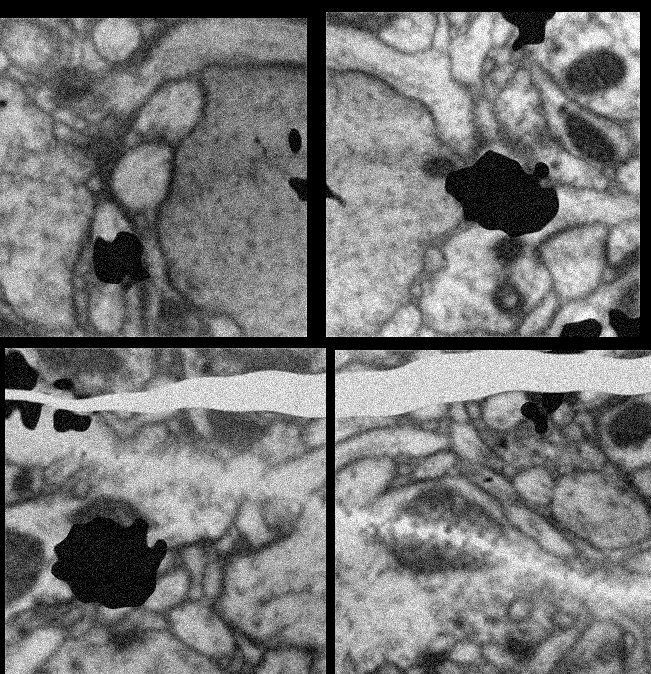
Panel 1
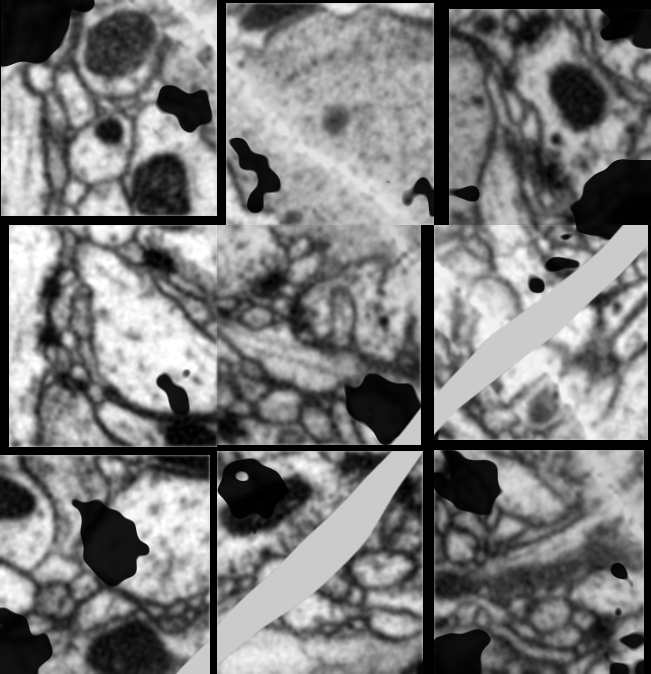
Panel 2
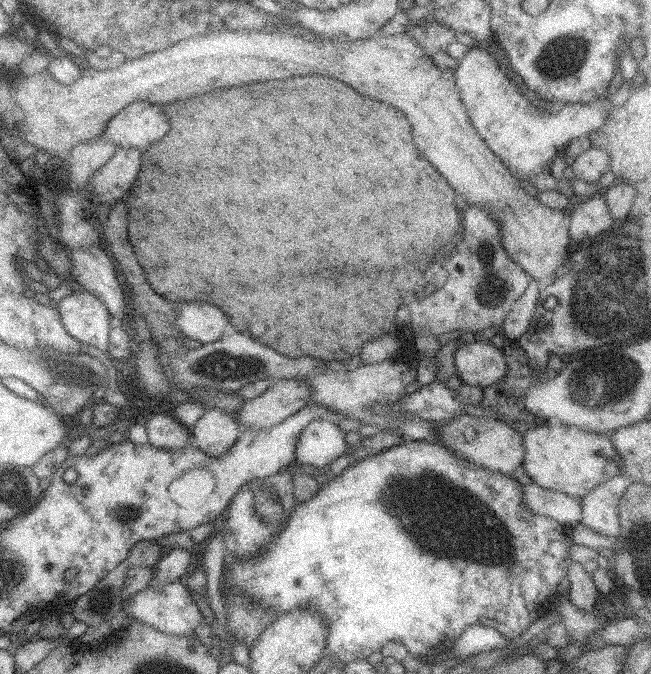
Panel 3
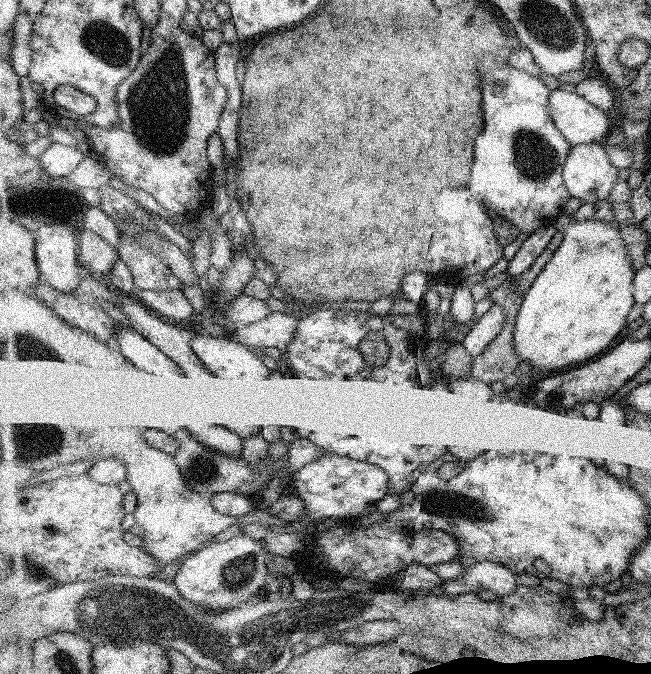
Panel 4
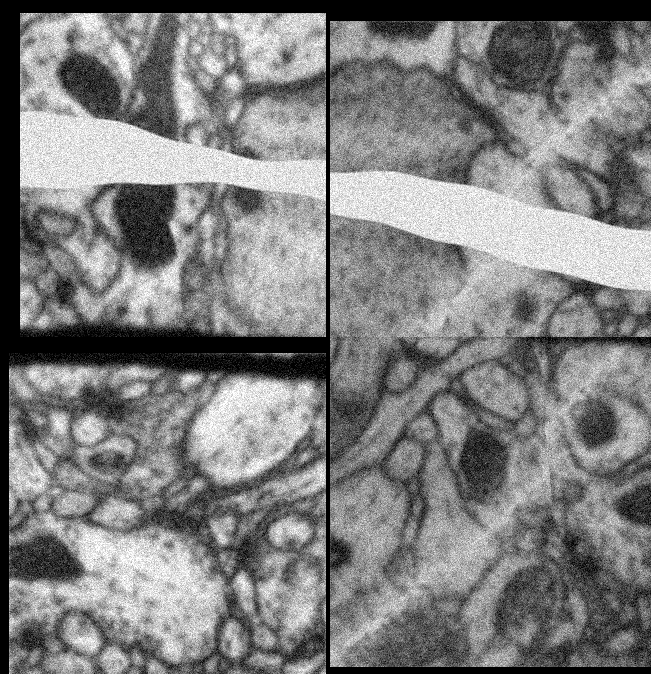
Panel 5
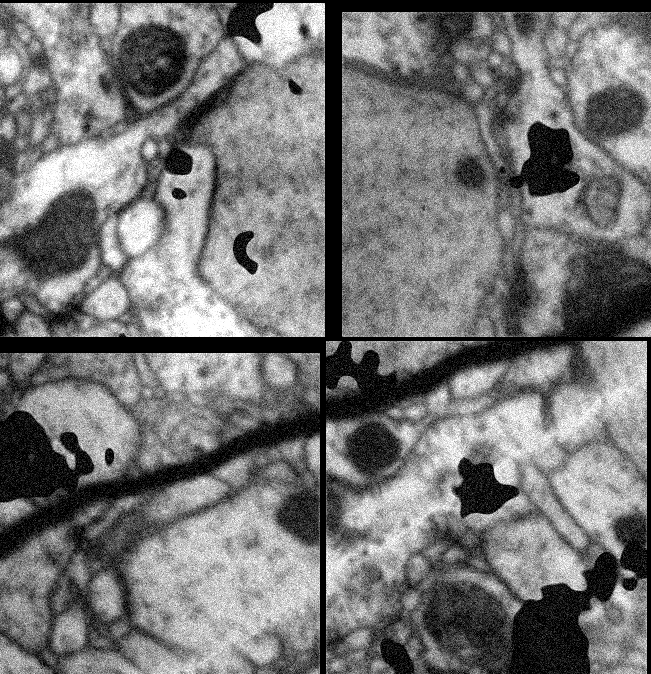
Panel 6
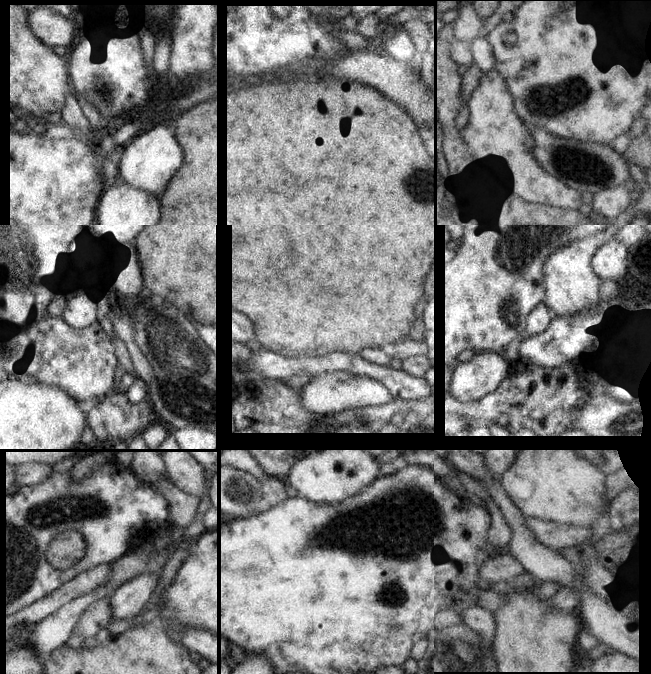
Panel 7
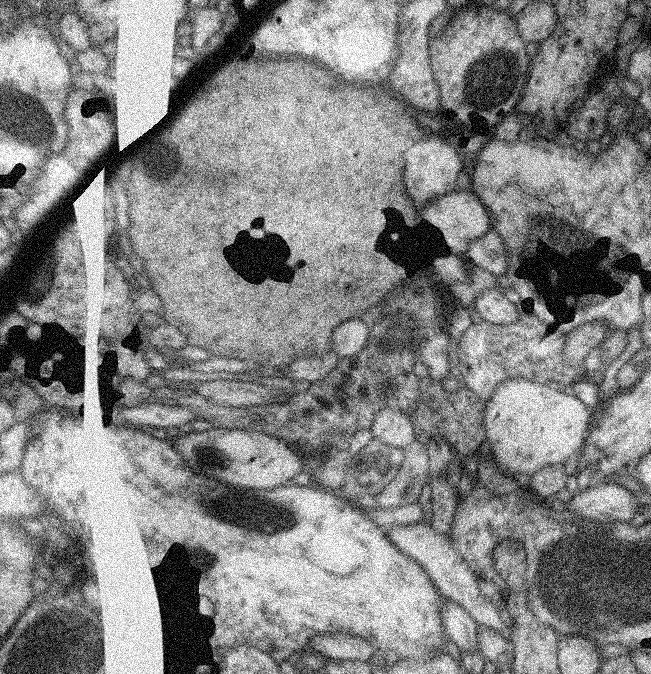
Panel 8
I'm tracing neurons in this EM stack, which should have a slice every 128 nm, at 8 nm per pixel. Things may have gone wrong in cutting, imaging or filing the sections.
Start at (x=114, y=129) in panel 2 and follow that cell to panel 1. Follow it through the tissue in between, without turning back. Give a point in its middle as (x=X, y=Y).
(x=142, y=175)

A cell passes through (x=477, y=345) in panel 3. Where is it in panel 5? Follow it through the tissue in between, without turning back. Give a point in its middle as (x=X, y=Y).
(x=491, y=385)

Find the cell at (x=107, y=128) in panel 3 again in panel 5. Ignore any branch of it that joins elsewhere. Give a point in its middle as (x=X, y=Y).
(x=500, y=332)

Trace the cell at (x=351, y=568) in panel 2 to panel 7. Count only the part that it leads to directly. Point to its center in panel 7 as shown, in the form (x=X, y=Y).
(x=211, y=649)

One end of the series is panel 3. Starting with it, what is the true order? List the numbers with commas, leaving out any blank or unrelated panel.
3, 1, 7, 8, 6, 5, 4, 2

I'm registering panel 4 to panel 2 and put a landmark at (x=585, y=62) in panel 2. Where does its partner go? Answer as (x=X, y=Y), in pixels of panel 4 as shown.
(x=152, y=83)

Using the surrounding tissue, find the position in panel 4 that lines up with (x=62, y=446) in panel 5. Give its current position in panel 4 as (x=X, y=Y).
(x=443, y=331)

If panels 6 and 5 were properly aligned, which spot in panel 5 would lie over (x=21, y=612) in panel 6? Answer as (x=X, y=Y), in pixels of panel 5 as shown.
(x=295, y=647)

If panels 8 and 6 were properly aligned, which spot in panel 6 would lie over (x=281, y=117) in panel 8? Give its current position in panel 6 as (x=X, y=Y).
(x=363, y=123)

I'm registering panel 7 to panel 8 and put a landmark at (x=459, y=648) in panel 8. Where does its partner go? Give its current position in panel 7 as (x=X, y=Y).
(x=108, y=636)

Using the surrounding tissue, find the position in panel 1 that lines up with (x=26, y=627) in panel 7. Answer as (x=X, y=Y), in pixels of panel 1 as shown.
(x=22, y=629)

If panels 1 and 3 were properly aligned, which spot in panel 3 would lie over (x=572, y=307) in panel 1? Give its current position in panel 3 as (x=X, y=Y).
(x=553, y=300)

